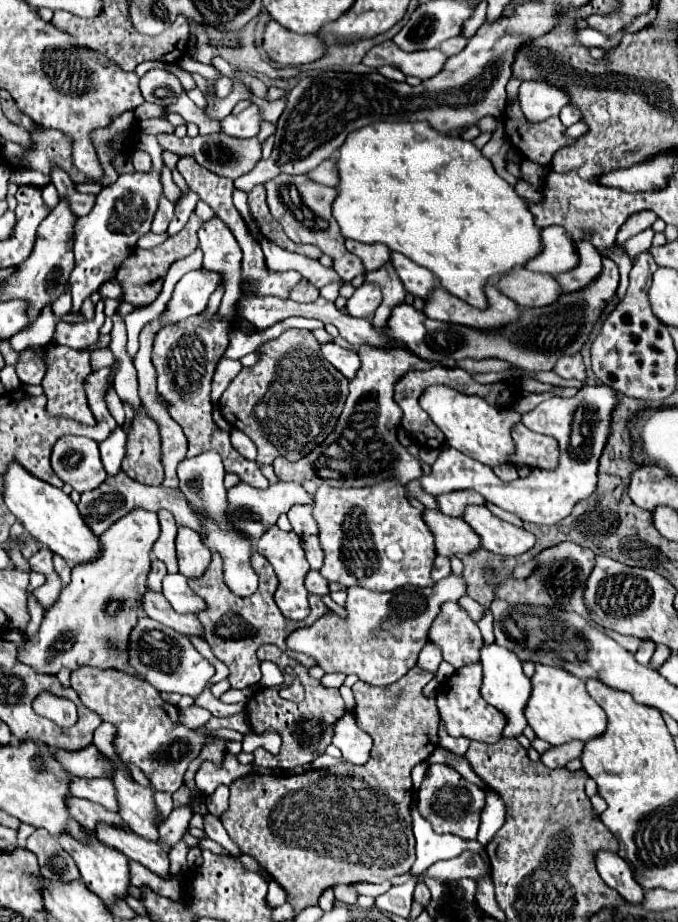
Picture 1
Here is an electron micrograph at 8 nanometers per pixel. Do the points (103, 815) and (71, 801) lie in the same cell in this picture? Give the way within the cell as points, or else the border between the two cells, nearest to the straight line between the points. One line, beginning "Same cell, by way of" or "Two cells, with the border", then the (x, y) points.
Same cell, by way of (87, 808)

